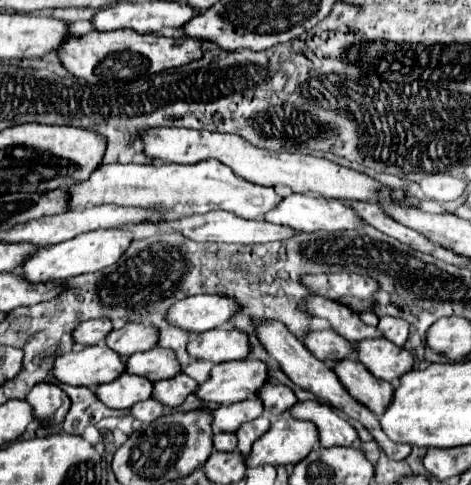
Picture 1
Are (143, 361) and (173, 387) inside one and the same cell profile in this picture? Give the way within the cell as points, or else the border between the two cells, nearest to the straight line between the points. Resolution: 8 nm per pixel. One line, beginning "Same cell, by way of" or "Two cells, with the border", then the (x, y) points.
Two cells, with the border (154, 383), (168, 378), (173, 378), (174, 376), (177, 376), (178, 374), (180, 374), (181, 371), (184, 370)

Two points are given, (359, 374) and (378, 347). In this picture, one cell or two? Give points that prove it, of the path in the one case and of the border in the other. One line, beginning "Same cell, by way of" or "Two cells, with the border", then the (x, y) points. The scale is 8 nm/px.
Two cells, with the border (354, 358), (364, 364), (380, 380), (395, 384)

